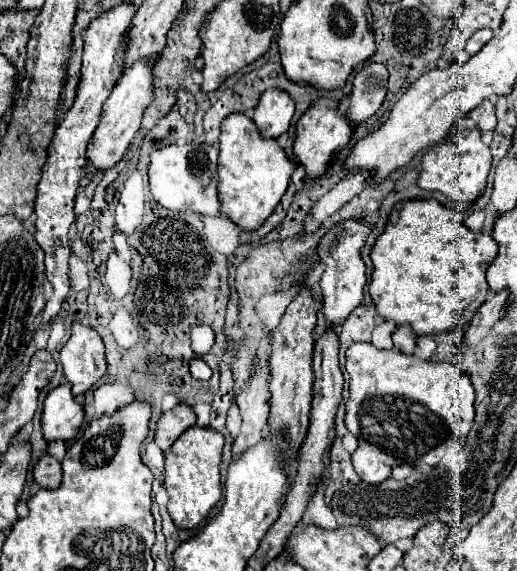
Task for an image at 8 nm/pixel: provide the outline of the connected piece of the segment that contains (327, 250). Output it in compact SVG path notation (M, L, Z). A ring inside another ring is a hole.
M346 220L346 222L332 226L324 234L324 238L320 240L320 244L316 248L318 256L326 264L326 270L324 270L322 280L320 280L322 294L324 294L322 316L324 316L326 328L338 330L344 324L344 320L350 316L350 312L362 302L362 290L366 284L366 266L360 258L360 248L364 246L368 234L370 234L370 228L366 226L366 222Z

